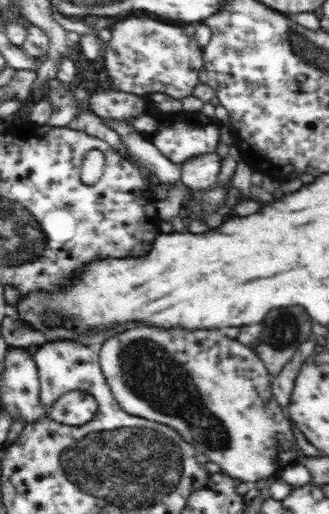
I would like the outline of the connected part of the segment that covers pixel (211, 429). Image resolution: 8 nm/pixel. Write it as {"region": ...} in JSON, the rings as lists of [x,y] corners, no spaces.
{"region":[[[134,328],[106,340],[99,361],[106,382],[124,412],[168,424],[234,480],[271,481],[280,468],[298,465],[306,458],[294,438],[294,425],[285,409],[274,400],[268,379],[270,374],[263,360],[238,340],[226,337],[224,330],[188,332],[184,328]]]}

